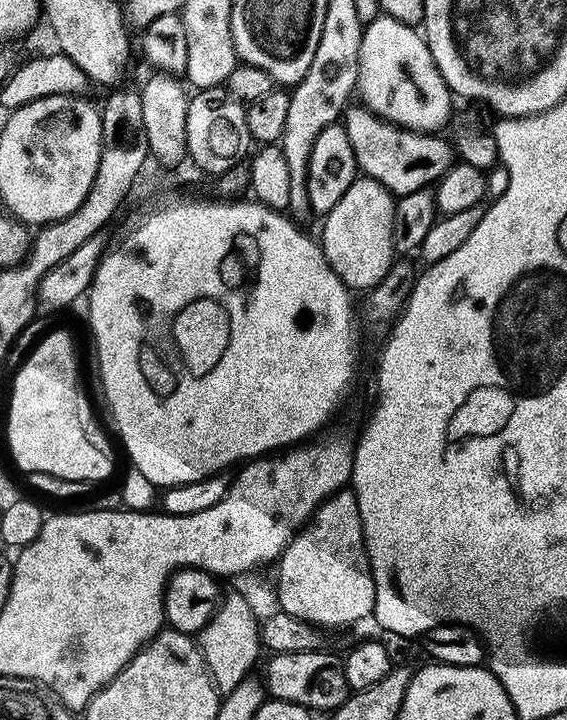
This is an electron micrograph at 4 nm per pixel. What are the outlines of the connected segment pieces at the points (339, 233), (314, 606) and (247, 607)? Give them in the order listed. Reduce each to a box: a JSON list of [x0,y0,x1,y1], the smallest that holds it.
[[323,175,396,290],[274,490,376,626],[198,595,262,693]]

